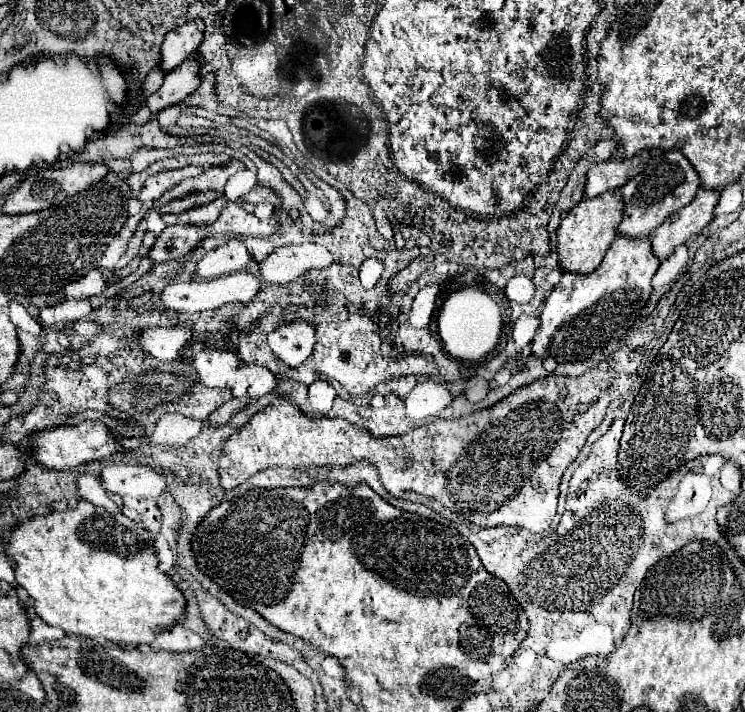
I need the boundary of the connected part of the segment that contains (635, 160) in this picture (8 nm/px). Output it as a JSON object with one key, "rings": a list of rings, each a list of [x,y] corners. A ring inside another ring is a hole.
{"rings":[[[636,155],[632,159],[608,159],[604,163],[598,163],[590,167],[586,173],[586,185],[584,185],[584,197],[592,199],[606,191],[614,191],[624,185],[624,181],[630,181],[636,173],[642,171],[646,157]]]}

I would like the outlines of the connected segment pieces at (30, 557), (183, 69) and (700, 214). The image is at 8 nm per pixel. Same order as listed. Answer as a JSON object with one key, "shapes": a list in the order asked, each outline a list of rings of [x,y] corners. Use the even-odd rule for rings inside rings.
{"shapes":[[[[80,501],[76,509],[34,515],[32,519],[18,523],[10,537],[10,547],[6,547],[6,555],[16,561],[16,581],[34,599],[38,617],[48,625],[62,627],[66,633],[90,639],[104,637],[110,643],[152,645],[158,633],[172,629],[178,619],[186,615],[186,595],[176,587],[168,573],[158,569],[154,535],[126,515],[108,513],[88,501]]],[[[192,57],[184,61],[184,65],[166,73],[162,87],[146,99],[146,107],[152,111],[152,115],[158,115],[166,107],[184,101],[200,85],[198,73],[200,73],[198,57]]],[[[698,189],[696,197],[684,207],[672,213],[664,225],[652,233],[652,253],[658,261],[670,257],[678,245],[684,245],[690,237],[696,237],[712,219],[712,211],[718,203],[720,189]]]]}

